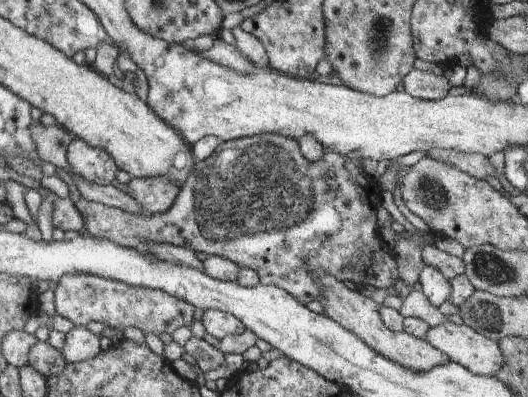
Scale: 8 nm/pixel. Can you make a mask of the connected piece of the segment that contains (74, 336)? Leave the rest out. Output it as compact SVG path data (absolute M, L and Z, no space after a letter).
M75 326L66 334L66 343L61 351L67 363L92 359L100 353L99 337L86 326Z

